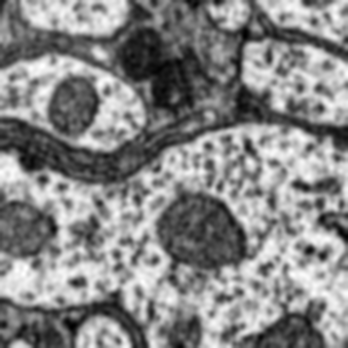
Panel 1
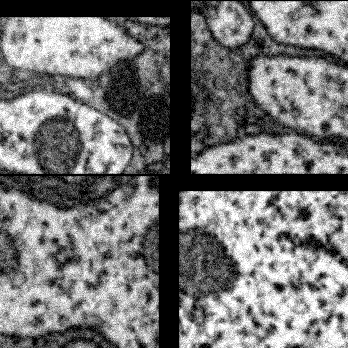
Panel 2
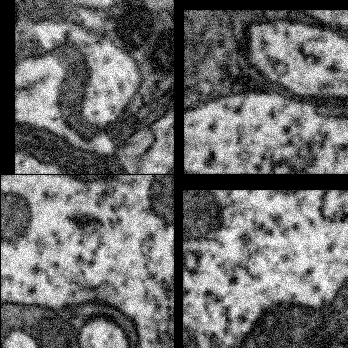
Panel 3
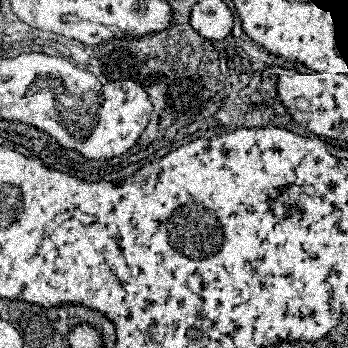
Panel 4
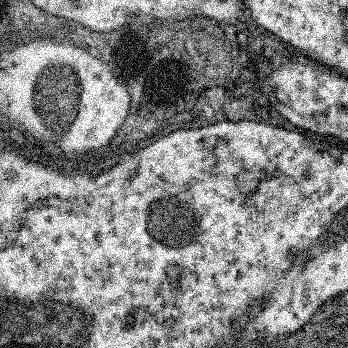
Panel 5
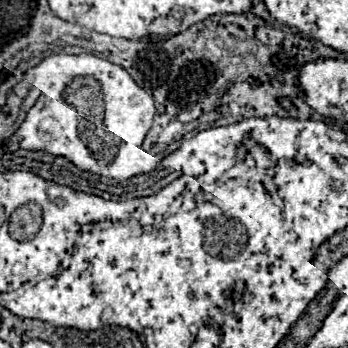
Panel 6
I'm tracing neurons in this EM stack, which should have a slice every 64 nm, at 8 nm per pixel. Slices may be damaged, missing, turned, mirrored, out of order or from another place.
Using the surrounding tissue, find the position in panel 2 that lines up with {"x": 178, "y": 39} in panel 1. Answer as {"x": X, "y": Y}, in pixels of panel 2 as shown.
{"x": 160, "y": 71}

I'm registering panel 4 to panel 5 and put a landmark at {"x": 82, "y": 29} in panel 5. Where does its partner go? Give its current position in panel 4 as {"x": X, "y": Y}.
{"x": 71, "y": 45}

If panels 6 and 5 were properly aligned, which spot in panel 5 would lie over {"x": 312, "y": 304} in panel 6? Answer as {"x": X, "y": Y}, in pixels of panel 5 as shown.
{"x": 253, "y": 296}

